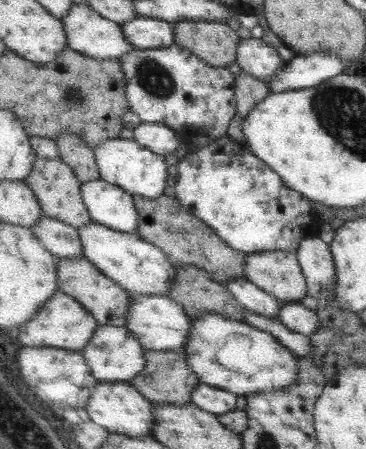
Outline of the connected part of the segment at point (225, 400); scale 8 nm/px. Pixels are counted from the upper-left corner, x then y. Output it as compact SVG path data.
M202 382L194 390L191 402L206 409L206 412L212 412L218 416L235 411L242 406L241 398L238 395Z

